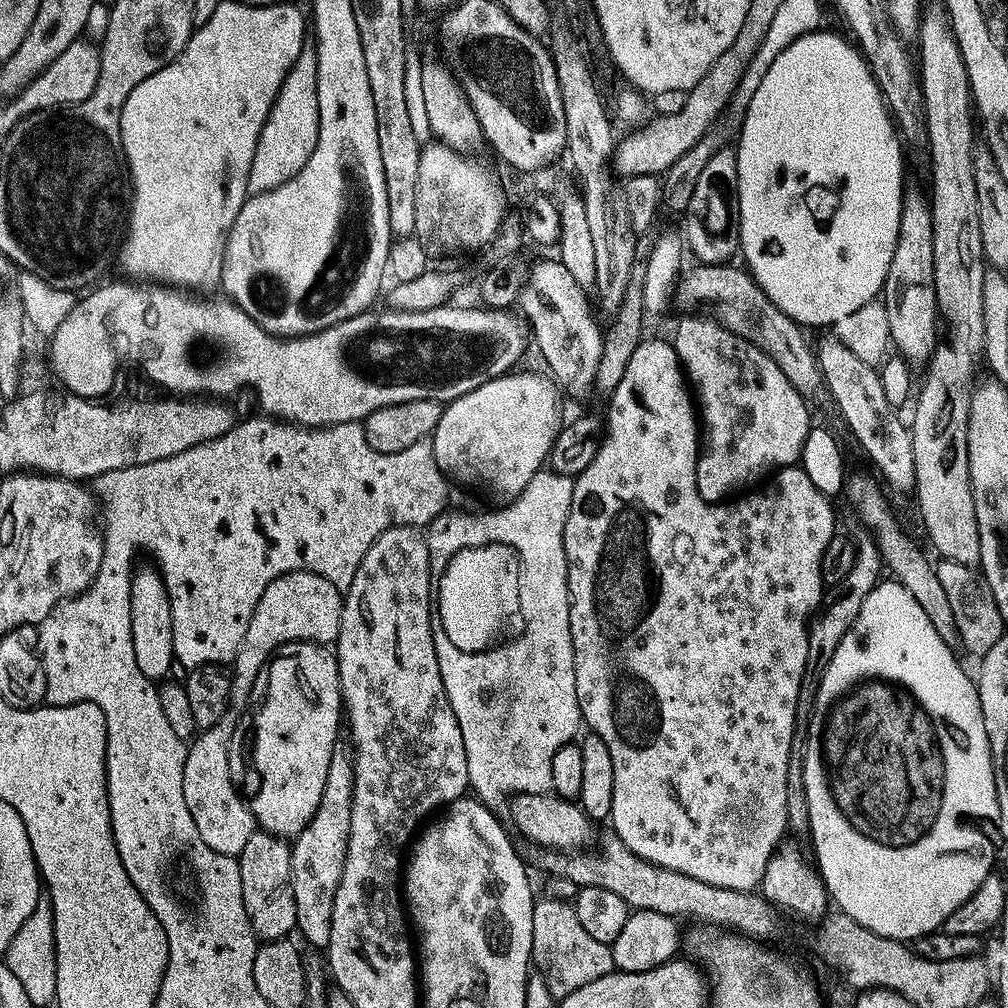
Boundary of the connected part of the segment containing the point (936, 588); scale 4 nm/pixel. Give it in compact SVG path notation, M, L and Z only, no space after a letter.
M852 475L847 477L846 495L848 494L848 500L852 503L857 518L865 524L863 527L877 544L883 560L883 567L888 572L892 571L889 572L891 579L906 590L910 590L910 594L914 594L914 602L918 602L918 606L922 606L922 611L926 613L926 618L930 618L934 630L938 630L942 642L953 646L959 645L960 635L954 626L954 610L950 607L950 601L946 599L946 590L943 588L942 582L938 582L938 574L933 561L928 561L915 542L900 529L900 524L896 521L896 516L892 513L887 498L876 485L877 479L874 476L873 478Z

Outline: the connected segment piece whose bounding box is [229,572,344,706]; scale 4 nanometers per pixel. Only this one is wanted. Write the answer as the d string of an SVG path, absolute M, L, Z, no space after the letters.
M287 572L270 586L258 600L258 606L250 618L250 626L246 630L246 638L230 666L232 673L231 694L229 703L244 703L252 696L258 674L265 667L266 661L281 644L289 644L295 640L310 640L314 644L331 645L338 638L344 597L341 589L336 588L326 578L313 572Z

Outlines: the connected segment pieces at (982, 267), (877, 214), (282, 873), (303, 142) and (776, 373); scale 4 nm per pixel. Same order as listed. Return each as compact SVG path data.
M935 2L923 9L920 17L920 56L918 52L918 79L922 98L924 99L924 117L926 118L926 130L928 131L927 159L932 159L932 196L930 192L930 207L932 209L932 241L934 242L934 294L936 295L936 310L939 323L942 325L942 335L936 341L936 349L932 351L932 356L928 359L924 376L924 385L919 388L914 396L916 402L916 413L910 419L910 431L912 433L912 445L914 446L914 474L916 475L916 486L914 497L916 504L920 507L920 520L924 523L924 528L928 531L928 540L936 547L937 557L949 560L950 562L962 562L963 564L979 565L982 558L982 538L978 534L978 518L974 510L974 494L972 493L972 483L970 482L970 466L968 465L968 415L970 414L970 398L972 390L978 383L976 367L981 367L984 354L984 327L982 326L982 278L986 271L986 261L982 250L982 230L978 230L978 193L974 187L974 164L972 162L972 124L974 128L974 107L972 102L971 88L968 85L966 66L963 65L962 54L959 52L958 42L955 41L951 26L948 23L948 15L941 3Z
M817 30L798 38L778 58L774 58L774 66L766 70L766 78L762 78L754 98L750 98L750 106L746 110L740 128L740 144L735 145L738 158L738 206L740 207L740 251L744 256L743 263L747 271L752 273L765 294L791 320L801 326L808 324L828 324L834 326L848 314L875 301L883 293L886 274L890 270L890 258L894 258L894 246L898 246L898 226L902 214L902 202L906 185L904 185L904 152L898 129L889 113L888 105L880 92L876 80L868 69L868 63L860 55L855 43L843 40L836 32Z
M255 830L249 841L242 846L238 855L240 881L242 882L242 898L244 909L248 915L248 923L253 933L261 941L282 940L289 935L288 931L296 928L296 907L294 906L294 890L290 886L290 858L292 849L281 837L270 832Z
M305 50L298 54L294 66L286 74L286 78L276 90L276 101L262 126L262 134L256 143L254 150L254 162L250 162L250 178L248 179L248 191L255 194L263 192L265 188L273 188L282 182L286 182L298 172L308 161L308 157L314 150L318 138L318 98L316 97L316 53Z
M688 314L683 319L676 328L676 356L698 401L699 419L703 427L704 424L708 427L702 432L702 454L696 457L696 489L707 504L718 504L729 499L728 491L731 488L748 484L759 476L767 477L773 470L795 465L801 459L803 444L810 429L810 408L798 390L790 386L786 374L782 374L779 366L762 354L758 346L738 338L738 334L726 330L703 314Z

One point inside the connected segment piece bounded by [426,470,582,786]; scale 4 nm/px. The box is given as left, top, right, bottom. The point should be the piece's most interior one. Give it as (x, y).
(509, 741)

